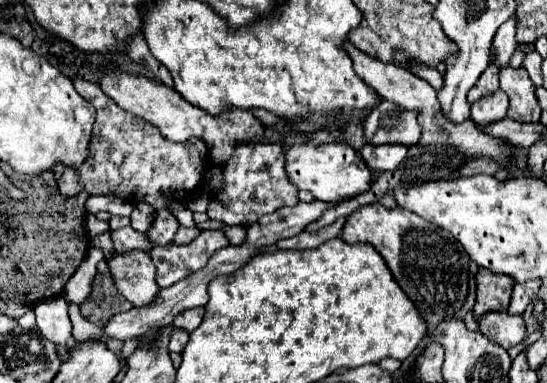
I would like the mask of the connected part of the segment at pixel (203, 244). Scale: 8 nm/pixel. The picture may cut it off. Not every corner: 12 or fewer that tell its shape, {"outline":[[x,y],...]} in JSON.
{"outline":[[222,229],[202,231],[192,243],[154,247],[158,285],[202,269],[228,247]]}

